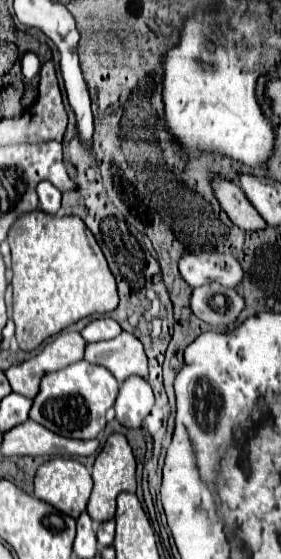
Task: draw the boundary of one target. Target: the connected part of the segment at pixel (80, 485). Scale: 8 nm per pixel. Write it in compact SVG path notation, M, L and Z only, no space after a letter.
M52 458L36 470L34 486L36 498L42 498L72 518L78 518L88 504L92 476L72 458Z

